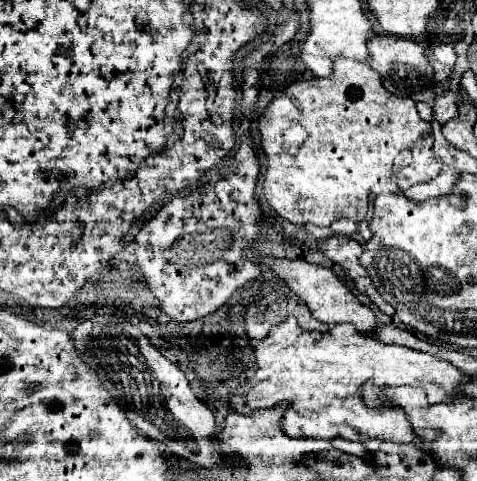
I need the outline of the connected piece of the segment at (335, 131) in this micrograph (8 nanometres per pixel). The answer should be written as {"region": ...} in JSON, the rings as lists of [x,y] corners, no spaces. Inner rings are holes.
{"region":[[[338,58],[330,76],[290,84],[286,92],[280,92],[262,110],[258,130],[262,150],[268,154],[268,172],[262,188],[264,198],[278,216],[294,224],[312,222],[316,226],[330,226],[340,218],[362,222],[366,220],[368,194],[376,184],[390,180],[403,194],[414,184],[428,182],[442,168],[442,162],[432,154],[434,138],[430,122],[418,116],[412,98],[400,98],[388,92],[380,82],[380,74],[366,62]]]}

